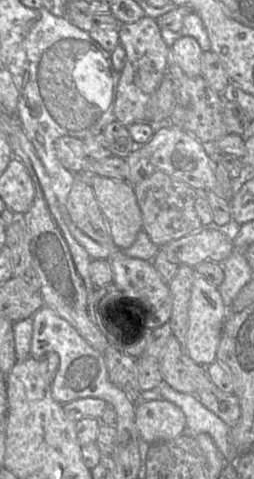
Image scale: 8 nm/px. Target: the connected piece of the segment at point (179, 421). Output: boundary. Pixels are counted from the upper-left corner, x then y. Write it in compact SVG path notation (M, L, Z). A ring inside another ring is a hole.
M140 400L136 403L135 424L144 442L157 444L184 434L186 418L174 403L166 400Z

